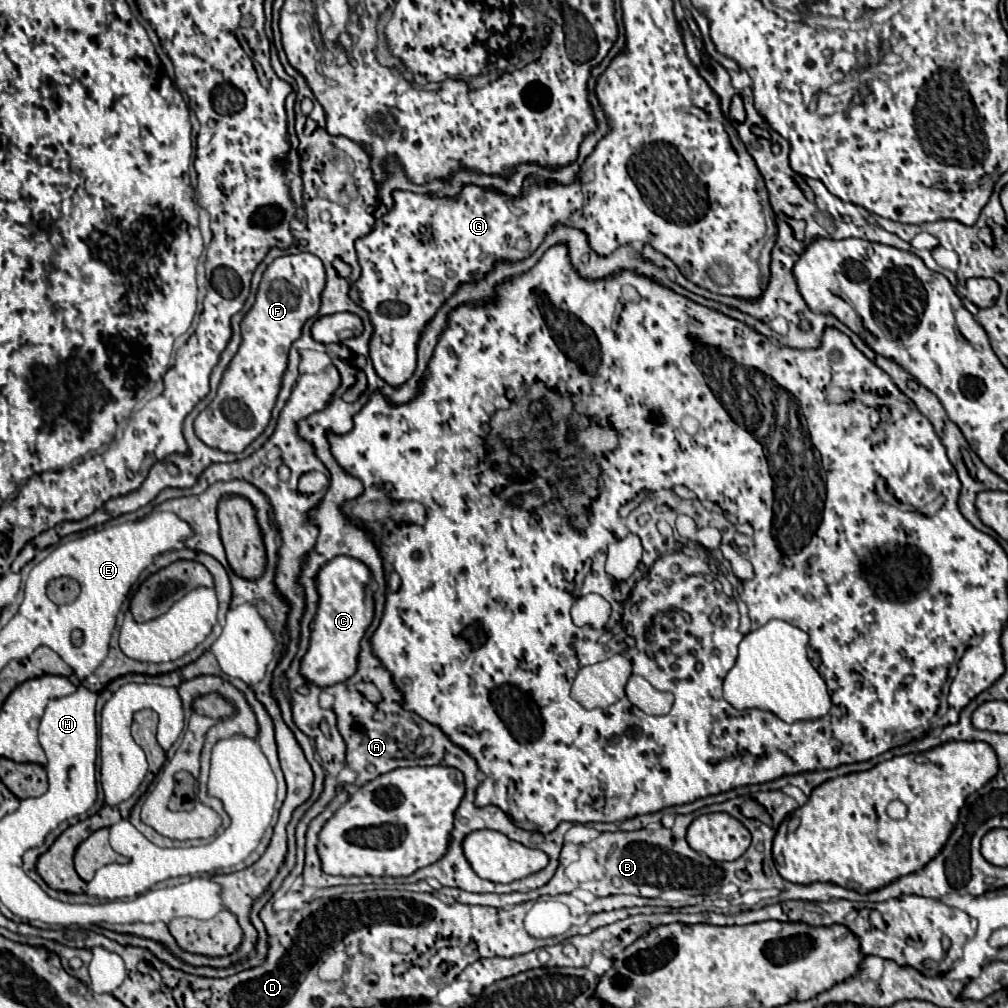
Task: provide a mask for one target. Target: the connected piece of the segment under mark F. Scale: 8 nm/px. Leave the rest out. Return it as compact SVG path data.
M311 252L285 254L267 266L255 304L241 320L241 346L223 372L217 396L195 418L199 440L211 448L239 454L265 430L281 388L289 346L301 336L305 320L319 312L321 288L325 288L323 262Z

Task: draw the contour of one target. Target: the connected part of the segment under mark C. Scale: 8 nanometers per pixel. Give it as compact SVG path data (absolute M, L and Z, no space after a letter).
M335 556L323 564L315 576L315 586L319 594L317 614L311 620L309 648L301 658L301 676L319 686L327 688L345 682L357 670L359 642L373 620L373 596L367 590L369 570L359 560L349 556Z

